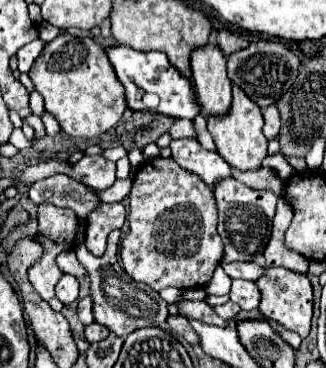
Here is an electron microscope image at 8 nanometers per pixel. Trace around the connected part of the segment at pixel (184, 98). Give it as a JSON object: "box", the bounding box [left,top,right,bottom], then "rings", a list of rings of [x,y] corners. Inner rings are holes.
{"box":[106,46,200,118],"rings":[[[114,46],[106,50],[118,80],[126,88],[126,102],[134,110],[150,110],[150,112],[162,112],[164,116],[172,118],[196,118],[200,114],[198,96],[192,88],[192,82],[186,80],[166,58],[162,52],[140,52],[132,50],[130,46]],[[142,94],[156,94],[160,100],[142,100]]]}

